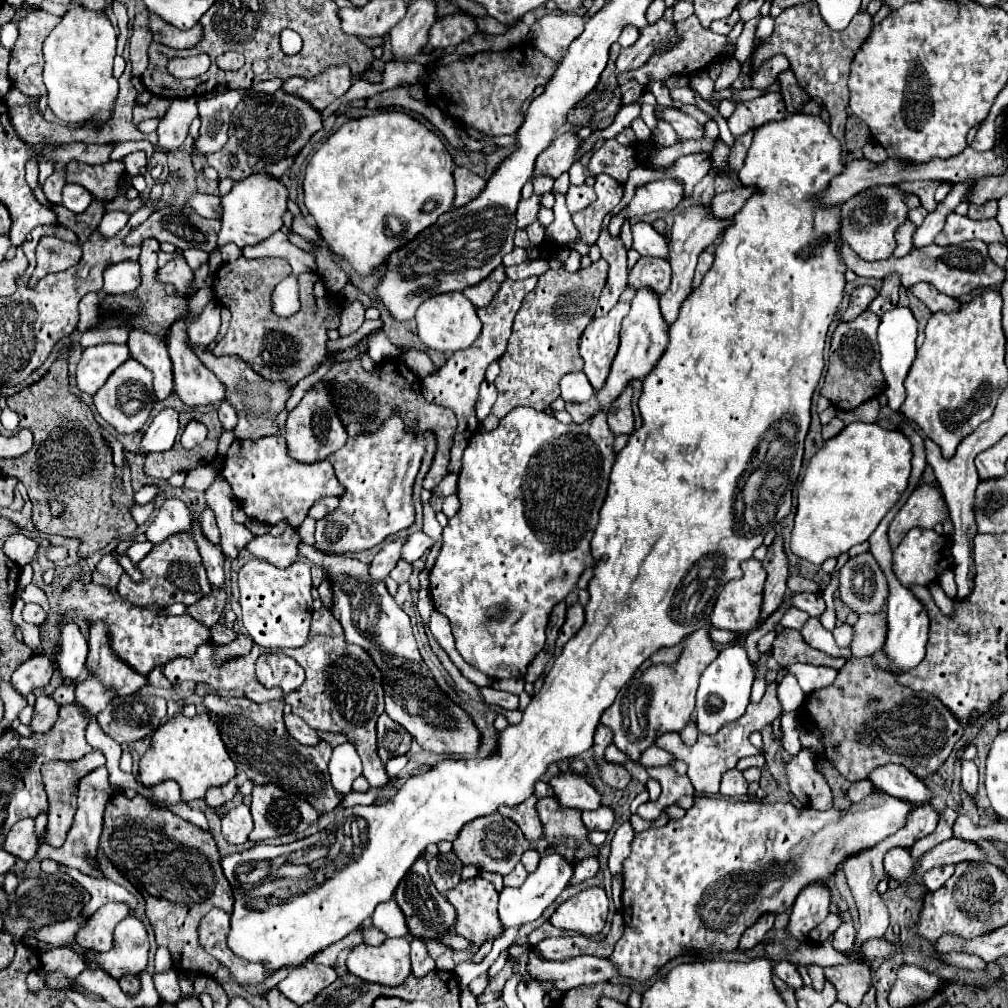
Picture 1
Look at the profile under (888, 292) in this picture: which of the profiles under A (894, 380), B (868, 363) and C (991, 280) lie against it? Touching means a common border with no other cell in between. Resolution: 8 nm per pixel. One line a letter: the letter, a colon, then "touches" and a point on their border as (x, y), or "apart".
A: touches (888, 310)
B: touches (873, 313)
C: touches (894, 275)

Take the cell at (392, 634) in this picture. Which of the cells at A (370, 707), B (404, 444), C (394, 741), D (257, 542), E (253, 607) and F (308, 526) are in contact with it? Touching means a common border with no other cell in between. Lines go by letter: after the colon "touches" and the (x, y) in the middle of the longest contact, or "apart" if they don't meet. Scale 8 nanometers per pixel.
A: touches (367, 655)
B: touches (330, 553)
C: touches (399, 724)
D: touches (297, 549)
E: touches (305, 560)
F: touches (307, 543)

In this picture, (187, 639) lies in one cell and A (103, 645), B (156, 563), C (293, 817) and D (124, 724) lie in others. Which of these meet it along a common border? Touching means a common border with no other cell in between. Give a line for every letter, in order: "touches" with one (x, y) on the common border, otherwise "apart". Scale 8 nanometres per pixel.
A: touches (114, 649)
B: touches (135, 604)
C: apart
D: apart

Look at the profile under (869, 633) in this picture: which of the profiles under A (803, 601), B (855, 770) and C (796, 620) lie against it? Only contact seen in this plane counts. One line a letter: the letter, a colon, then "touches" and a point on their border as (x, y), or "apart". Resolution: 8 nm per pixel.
A: apart
B: touches (860, 657)
C: apart

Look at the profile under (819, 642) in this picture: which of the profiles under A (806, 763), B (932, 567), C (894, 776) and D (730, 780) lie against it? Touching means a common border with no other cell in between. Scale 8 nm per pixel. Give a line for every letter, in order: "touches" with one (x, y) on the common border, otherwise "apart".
A: apart
B: apart
C: apart
D: apart

